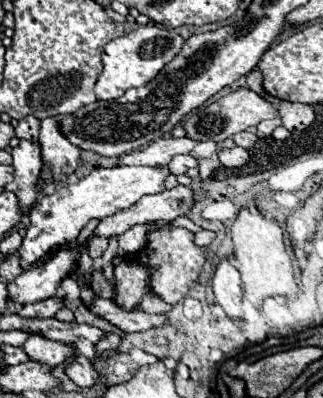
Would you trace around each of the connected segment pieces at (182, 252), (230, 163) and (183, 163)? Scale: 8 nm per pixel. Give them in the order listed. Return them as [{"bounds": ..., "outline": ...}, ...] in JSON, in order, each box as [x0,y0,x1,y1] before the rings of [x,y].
[{"bounds":[131,228,205,304],"outline":[[[163,228],[163,230],[159,230],[159,232],[151,232],[151,234],[149,234],[149,244],[145,246],[145,250],[141,250],[141,252],[135,254],[135,256],[131,256],[131,260],[141,262],[141,264],[147,264],[147,266],[153,270],[153,274],[151,274],[151,290],[153,290],[157,296],[161,296],[165,302],[177,304],[179,300],[183,300],[183,298],[187,296],[191,282],[195,282],[195,280],[199,278],[201,266],[205,264],[205,252],[193,244],[193,234],[191,234],[191,232],[187,232],[187,230],[183,230],[183,228]]]},{"bounds":[218,146,250,168],"outline":[[[235,146],[234,148],[220,151],[218,157],[222,166],[240,168],[248,162],[250,155],[246,149]]]},{"bounds":[167,154,197,174],"outline":[[[185,154],[185,156],[173,156],[171,162],[167,164],[167,168],[169,168],[171,174],[185,174],[189,168],[195,168],[195,166],[197,166],[197,160],[193,156],[189,156],[189,154]]]}]

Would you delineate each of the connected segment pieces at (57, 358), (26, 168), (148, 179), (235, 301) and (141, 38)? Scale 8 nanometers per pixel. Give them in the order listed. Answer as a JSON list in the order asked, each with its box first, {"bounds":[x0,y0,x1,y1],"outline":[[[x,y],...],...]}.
[{"bounds":[23,336,73,368],"outline":[[[29,336],[23,344],[23,352],[29,356],[29,360],[45,364],[49,368],[63,364],[67,358],[73,356],[73,348],[69,344],[43,340],[43,336]]]},{"bounds":[5,140,43,208],"outline":[[[21,140],[17,148],[11,150],[13,156],[13,168],[15,168],[15,180],[5,186],[5,190],[15,192],[23,204],[23,208],[29,208],[31,204],[37,202],[39,190],[35,188],[43,158],[41,158],[41,144],[39,142],[29,142]]]},{"bounds":[19,166,167,270],"outline":[[[115,166],[115,168],[95,168],[89,176],[79,182],[61,184],[53,194],[43,196],[29,214],[29,228],[19,248],[21,268],[27,270],[37,260],[47,256],[53,248],[63,246],[79,238],[79,232],[89,220],[103,220],[115,212],[127,210],[139,198],[147,194],[159,194],[163,190],[163,180],[167,178],[167,168],[147,168],[147,166]]]},{"bounds":[213,256,241,320],"outline":[[[229,256],[221,258],[213,274],[213,292],[215,302],[227,312],[229,318],[237,320],[241,316],[241,278],[233,260]]]},{"bounds":[95,24,185,100],"outline":[[[147,24],[139,26],[133,32],[111,40],[103,48],[103,72],[95,84],[95,94],[99,100],[115,100],[125,90],[145,86],[151,82],[183,48],[185,40],[173,28],[165,28],[161,24]]]}]

